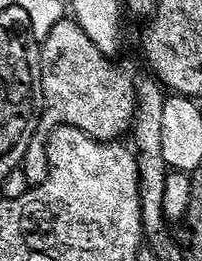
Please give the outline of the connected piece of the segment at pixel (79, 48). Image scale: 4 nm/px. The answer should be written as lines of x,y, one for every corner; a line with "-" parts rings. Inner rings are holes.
64,18
49,30
49,38
41,41
41,78
43,79
43,121
22,162
28,185
45,182
51,169
51,156
47,153
48,134
64,124
76,128
84,137
104,142
119,142
132,131
135,122
137,84
130,80
108,56
101,54
85,30
74,19

